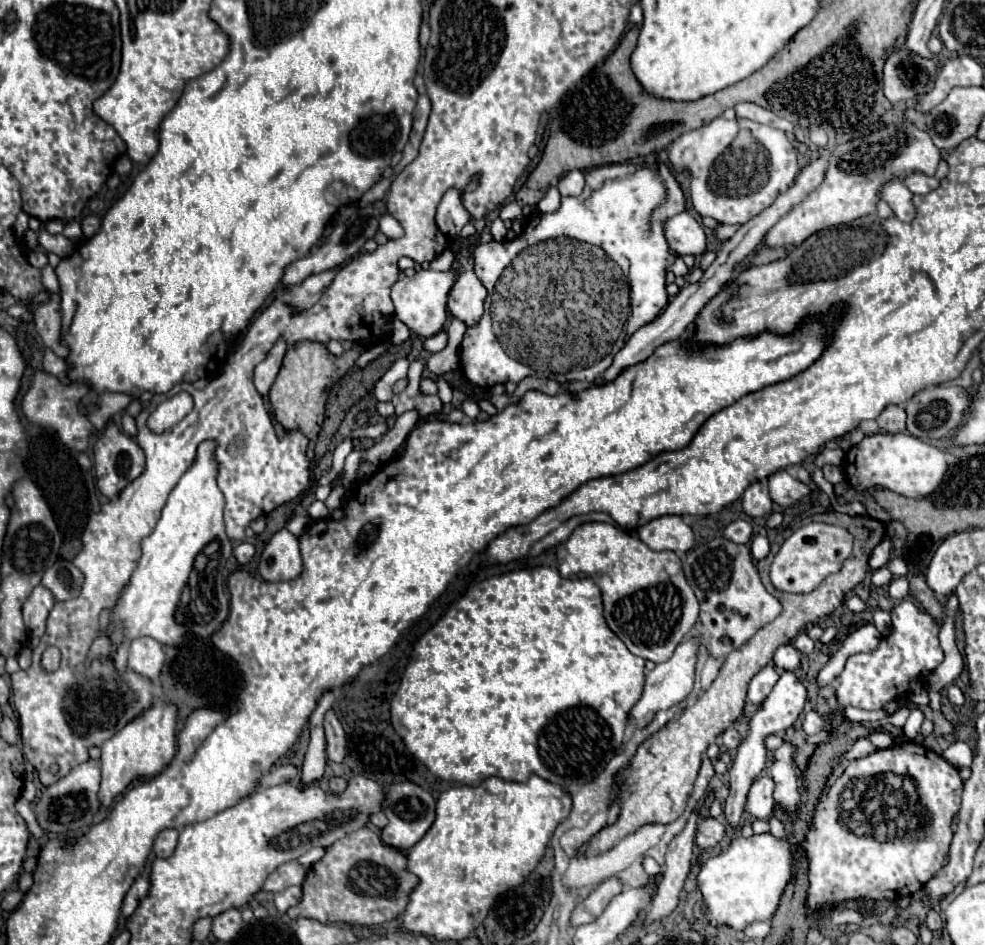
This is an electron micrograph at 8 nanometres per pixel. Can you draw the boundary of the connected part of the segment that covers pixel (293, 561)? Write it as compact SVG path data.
M280 529L272 535L260 555L258 571L266 581L290 581L300 575L302 557L298 539L288 529Z

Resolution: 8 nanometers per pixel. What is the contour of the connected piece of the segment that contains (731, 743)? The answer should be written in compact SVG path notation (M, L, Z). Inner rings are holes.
M728 727L722 735L720 735L720 739L722 739L722 745L728 749L728 751L736 751L736 747L740 745L740 733L734 729L734 727Z

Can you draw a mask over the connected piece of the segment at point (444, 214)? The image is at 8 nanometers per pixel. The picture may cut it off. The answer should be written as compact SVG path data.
M448 189L444 195L444 201L440 205L440 211L436 213L438 229L448 237L456 237L456 235L460 235L460 229L468 221L470 221L470 215L460 201L460 193L456 189Z

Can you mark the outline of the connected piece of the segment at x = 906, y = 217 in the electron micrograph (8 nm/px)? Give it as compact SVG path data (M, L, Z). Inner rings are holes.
M892 181L882 189L882 199L892 207L896 217L900 221L906 221L906 223L912 221L916 215L912 197L914 197L914 193L900 181Z

